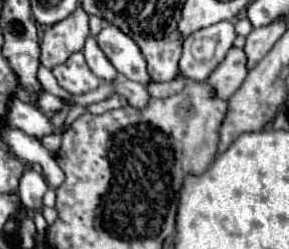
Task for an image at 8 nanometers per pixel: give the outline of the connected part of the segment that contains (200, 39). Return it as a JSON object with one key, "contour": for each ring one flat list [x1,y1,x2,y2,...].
{"contour":[[220,21,216,25,210,25,206,29,200,29,192,35,188,35,182,43,182,57,180,57,180,77,190,79,190,81,206,81,212,73,212,69,216,69,216,65,220,65,220,61,224,61,228,49,232,49,236,39,236,31,234,25,230,21]]}

